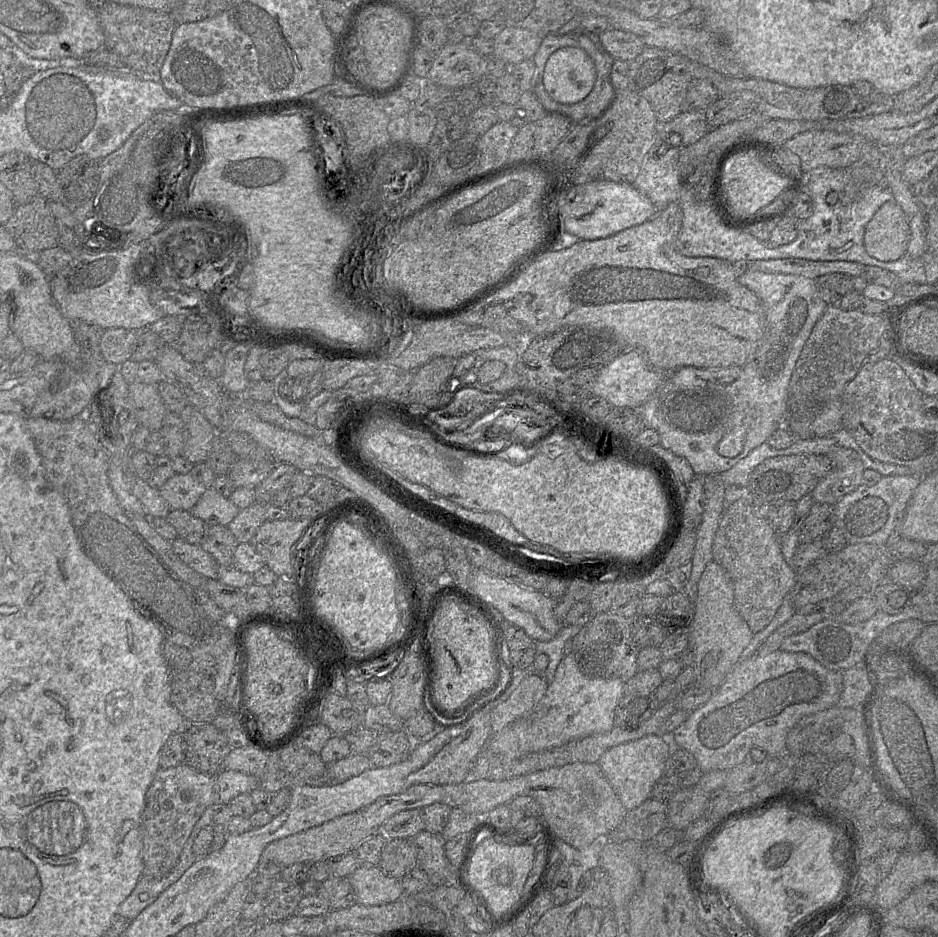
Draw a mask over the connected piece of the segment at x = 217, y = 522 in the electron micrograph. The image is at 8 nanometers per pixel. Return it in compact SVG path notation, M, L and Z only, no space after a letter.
M209 487L190 512L201 519L207 527L228 527L239 511L240 509L228 498L223 497L212 487Z

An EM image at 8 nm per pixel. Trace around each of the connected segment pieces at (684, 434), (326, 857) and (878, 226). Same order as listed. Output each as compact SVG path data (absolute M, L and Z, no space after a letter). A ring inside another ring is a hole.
M748 270L740 271L738 280L757 295L765 309L764 334L752 358L741 366L679 368L672 373L667 373L663 382L639 408L632 408L639 411L646 428L658 432L660 444L664 448L684 457L689 462L697 477L721 474L730 469L785 425L788 411L788 386L792 372L813 327L828 307L817 290L815 279L794 274ZM735 426L745 427L746 438L743 448L736 456L722 456L717 452L717 444L724 434Z
M352 812L270 843L264 849L262 858L279 862L283 867L296 863L329 861L334 857L352 853L360 843L376 831L381 831L381 829L369 827L362 812Z
M894 201L884 203L867 224L864 247L871 257L896 261L906 254L909 225L901 207Z

